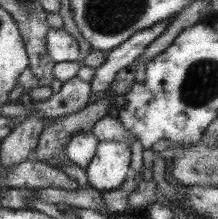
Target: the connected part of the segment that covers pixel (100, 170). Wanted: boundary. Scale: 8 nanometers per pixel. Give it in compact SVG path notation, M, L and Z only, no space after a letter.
M99 141L94 157L84 169L94 189L110 191L124 184L130 171L130 145L117 141Z

